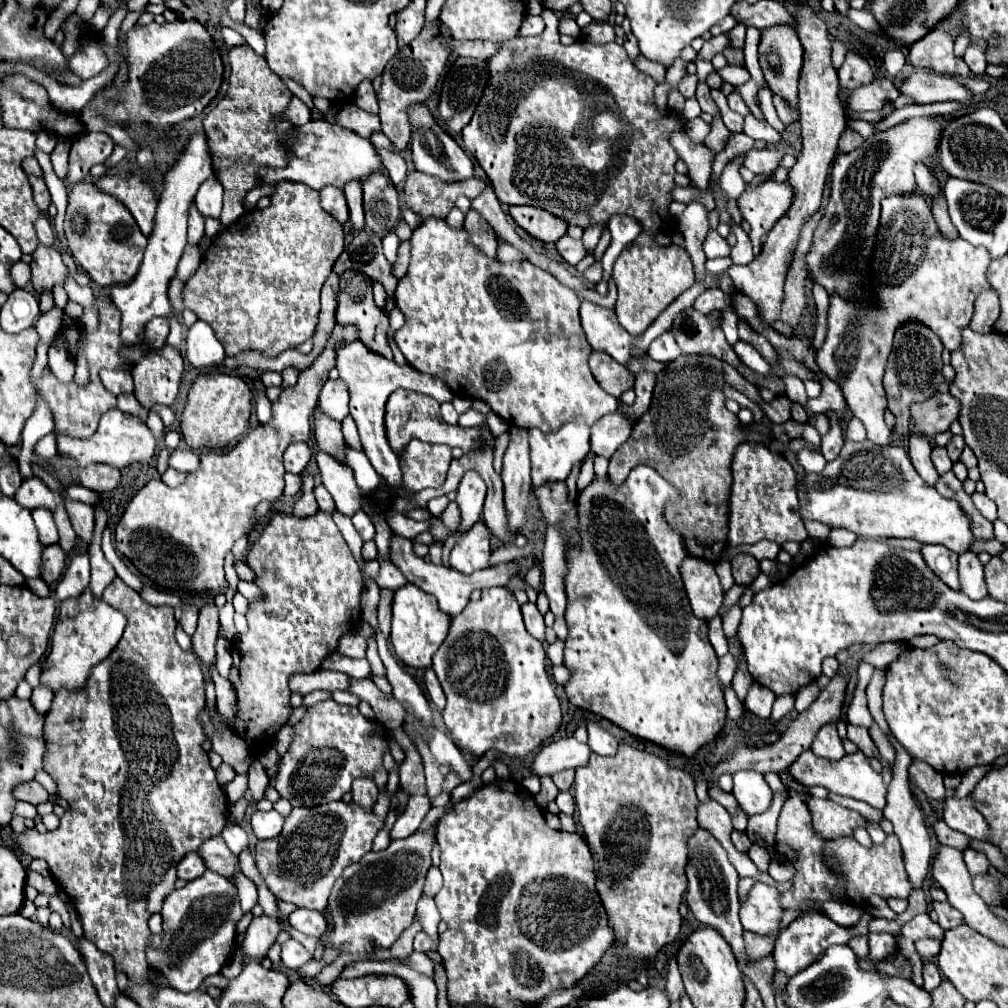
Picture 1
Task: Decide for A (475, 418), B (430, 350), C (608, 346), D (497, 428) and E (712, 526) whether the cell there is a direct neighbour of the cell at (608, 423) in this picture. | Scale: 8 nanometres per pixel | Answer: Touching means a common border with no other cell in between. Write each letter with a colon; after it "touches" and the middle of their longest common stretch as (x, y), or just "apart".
A: apart
B: touches (604, 415)
C: apart
D: apart
E: touches (625, 442)

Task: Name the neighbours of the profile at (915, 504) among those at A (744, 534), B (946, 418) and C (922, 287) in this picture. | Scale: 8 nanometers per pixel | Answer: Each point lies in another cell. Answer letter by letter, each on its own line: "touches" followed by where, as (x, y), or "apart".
A: touches (799, 514)
B: apart
C: touches (879, 445)

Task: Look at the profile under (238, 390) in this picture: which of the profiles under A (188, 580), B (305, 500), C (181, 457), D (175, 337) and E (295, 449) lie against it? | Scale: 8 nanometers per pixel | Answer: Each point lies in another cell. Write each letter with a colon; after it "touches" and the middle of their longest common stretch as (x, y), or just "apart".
A: touches (207, 449)
B: apart
C: touches (191, 448)
D: apart
E: apart

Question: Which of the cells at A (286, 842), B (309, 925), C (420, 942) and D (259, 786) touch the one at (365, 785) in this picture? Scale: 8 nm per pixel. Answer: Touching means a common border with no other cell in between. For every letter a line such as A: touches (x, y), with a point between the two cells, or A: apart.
A: touches (360, 806)
B: apart
C: apart
D: apart

